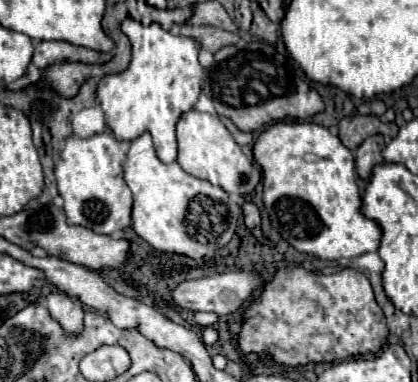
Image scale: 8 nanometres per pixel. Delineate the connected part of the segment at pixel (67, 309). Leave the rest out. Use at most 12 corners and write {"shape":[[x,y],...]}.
{"shape":[[49,293],[45,307],[69,333],[83,329],[83,305]]}

